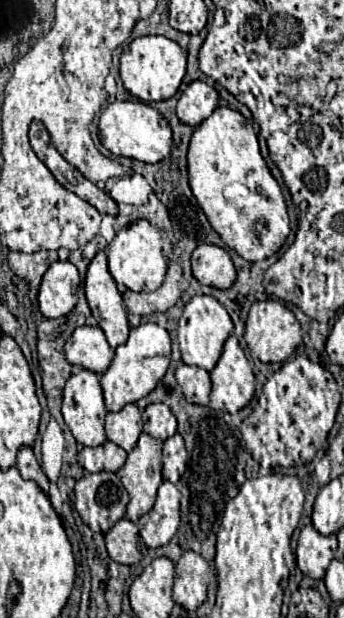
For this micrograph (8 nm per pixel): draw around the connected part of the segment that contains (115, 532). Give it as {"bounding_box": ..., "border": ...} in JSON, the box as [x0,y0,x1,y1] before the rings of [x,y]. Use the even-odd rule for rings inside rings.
{"bounding_box":[106,517,142,565],"border":[[[122,517],[108,533],[106,533],[106,549],[112,561],[122,565],[132,565],[142,561],[142,545],[138,527]]]}

